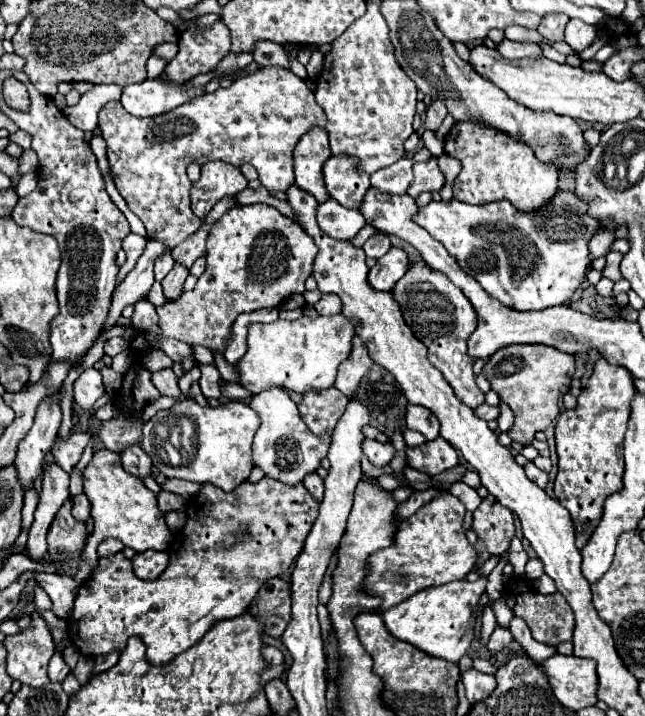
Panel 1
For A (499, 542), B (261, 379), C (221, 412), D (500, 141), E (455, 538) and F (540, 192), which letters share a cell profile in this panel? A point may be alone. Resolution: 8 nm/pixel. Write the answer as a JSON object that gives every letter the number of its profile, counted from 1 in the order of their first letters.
{"A":1,"B":2,"C":3,"D":4,"E":5,"F":4}

